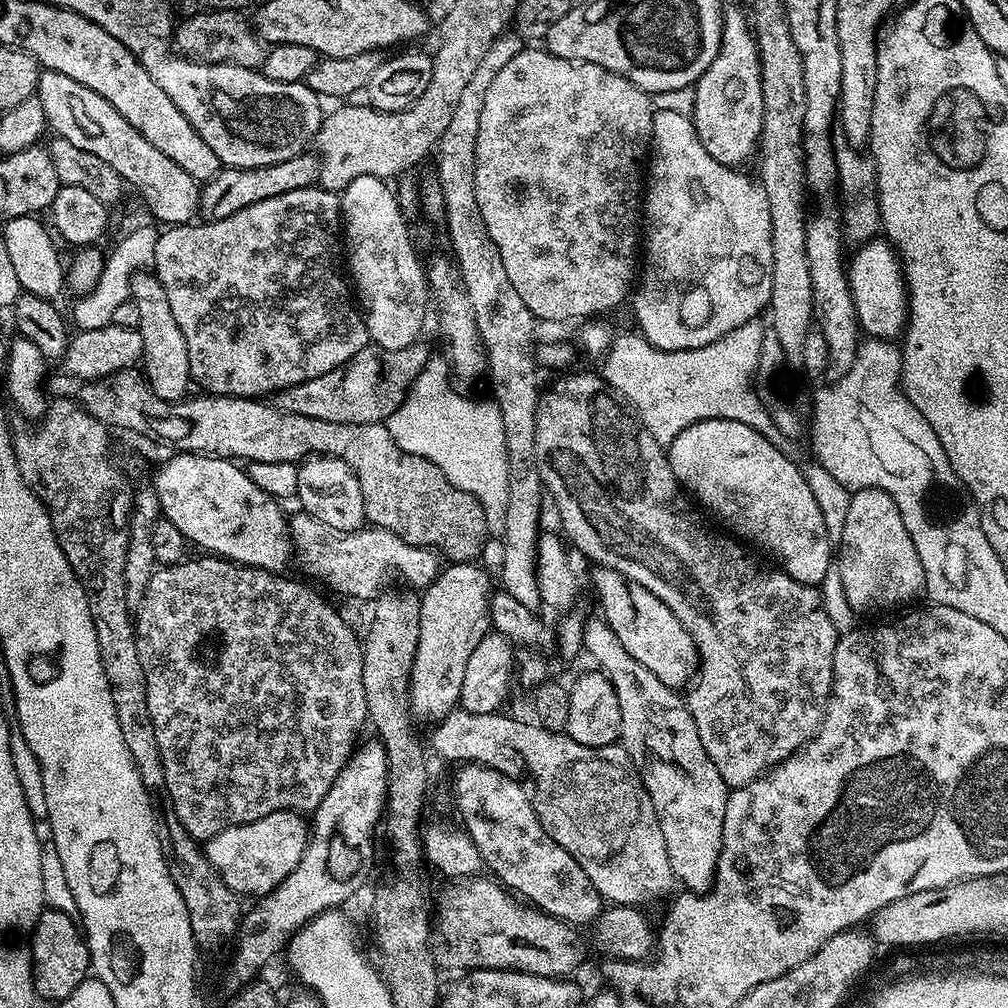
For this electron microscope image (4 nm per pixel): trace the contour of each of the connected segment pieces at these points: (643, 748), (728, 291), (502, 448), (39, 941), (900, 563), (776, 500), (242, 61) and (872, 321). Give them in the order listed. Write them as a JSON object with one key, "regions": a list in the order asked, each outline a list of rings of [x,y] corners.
{"regions":[[[[603,618],[589,619],[585,623],[582,648],[585,653],[588,651],[592,655],[592,660],[596,663],[593,665],[614,686],[618,710],[622,714],[619,743],[630,754],[636,772],[648,791],[648,797],[656,811],[656,821],[666,842],[666,854],[673,877],[679,883],[681,880],[687,891],[697,894],[711,893],[716,883],[716,867],[722,850],[722,830],[730,789],[722,774],[718,774],[718,766],[710,762],[710,754],[706,754],[706,746],[702,746],[702,738],[698,738],[698,726],[694,726],[694,718],[685,697],[677,689],[666,686],[666,682],[661,682],[650,670],[646,670],[642,662],[634,662],[634,658],[626,654],[622,642],[618,642],[618,634],[614,634],[612,627]]],[[[660,110],[653,111],[652,113],[652,142],[650,145],[650,179],[646,184],[646,199],[642,204],[642,212],[646,217],[646,248],[648,244],[648,253],[643,253],[642,256],[642,275],[638,280],[638,287],[635,289],[634,295],[631,297],[630,305],[632,304],[632,312],[636,315],[635,327],[638,329],[639,335],[643,336],[645,340],[649,340],[652,343],[652,347],[661,348],[667,352],[673,352],[674,350],[686,350],[687,348],[697,348],[698,346],[706,346],[710,342],[714,342],[718,338],[722,338],[730,330],[734,330],[738,326],[742,326],[746,322],[757,319],[761,314],[760,311],[765,311],[768,308],[768,291],[770,291],[770,282],[772,281],[772,238],[770,235],[770,229],[768,227],[768,199],[766,198],[766,190],[761,186],[759,179],[747,176],[746,173],[740,172],[744,170],[737,170],[735,167],[718,162],[718,158],[714,158],[710,154],[710,150],[706,150],[706,146],[702,146],[702,142],[698,138],[696,128],[692,124],[691,115],[684,115],[675,110]]],[[[447,359],[429,360],[422,374],[413,382],[411,390],[404,395],[404,400],[398,406],[398,410],[394,410],[394,414],[388,416],[386,427],[394,443],[403,452],[409,452],[434,462],[438,470],[442,470],[444,477],[455,488],[470,494],[479,504],[482,504],[485,525],[489,529],[500,530],[504,526],[504,509],[508,503],[508,451],[500,406],[495,402],[479,404],[478,401],[456,392],[455,386],[457,387],[450,375],[450,365]]],[[[48,908],[41,912],[35,928],[30,933],[30,947],[35,991],[39,995],[41,992],[48,1000],[59,1002],[74,994],[74,990],[89,975],[90,957],[85,933],[73,917],[62,914],[57,908]]],[[[858,488],[851,493],[850,510],[846,510],[846,526],[842,526],[842,538],[838,545],[838,563],[846,600],[860,614],[871,608],[892,608],[895,604],[904,604],[925,591],[922,558],[918,558],[918,550],[914,550],[906,522],[902,522],[902,514],[886,490]]],[[[703,420],[686,426],[682,434],[667,445],[666,451],[676,479],[691,493],[701,509],[709,508],[718,519],[725,520],[741,541],[765,548],[773,556],[771,559],[790,574],[790,578],[813,586],[822,584],[827,568],[834,562],[834,545],[826,534],[822,512],[818,510],[818,502],[814,502],[814,494],[810,494],[801,465],[792,464],[783,447],[772,444],[758,434],[758,430],[750,430],[750,426],[742,422]]],[[[223,8],[217,12],[192,12],[174,28],[174,44],[179,55],[202,64],[233,64],[259,69],[266,59],[266,48],[255,27],[243,20],[239,11]]],[[[883,238],[869,240],[855,249],[852,264],[847,265],[848,288],[852,291],[852,301],[856,307],[859,327],[864,328],[869,337],[891,341],[901,335],[906,323],[906,289],[902,265],[896,249]]]]}

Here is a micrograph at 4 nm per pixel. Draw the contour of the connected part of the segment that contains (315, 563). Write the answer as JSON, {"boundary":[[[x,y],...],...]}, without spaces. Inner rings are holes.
{"boundary":[[[297,511],[297,516],[287,521],[286,531],[294,549],[295,559],[308,572],[321,576],[332,588],[371,602],[381,590],[389,587],[388,580],[401,576],[407,587],[423,590],[436,579],[437,553],[431,548],[407,544],[393,532],[375,526],[359,528],[357,532],[337,532],[335,528],[318,522],[309,512]]]}

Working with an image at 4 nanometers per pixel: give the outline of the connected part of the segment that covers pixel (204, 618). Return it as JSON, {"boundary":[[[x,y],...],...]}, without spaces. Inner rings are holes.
{"boundary":[[[227,558],[204,559],[208,560],[189,559],[179,564],[157,567],[149,580],[149,588],[143,600],[143,607],[148,608],[148,616],[142,610],[134,618],[138,658],[142,662],[142,674],[146,674],[146,702],[154,722],[154,738],[158,738],[158,750],[162,754],[168,797],[176,803],[176,813],[182,826],[186,826],[189,834],[201,842],[211,840],[230,826],[266,818],[266,814],[289,810],[309,814],[315,808],[319,809],[326,794],[332,789],[334,778],[338,778],[342,766],[352,755],[360,727],[368,720],[366,686],[362,686],[364,650],[361,637],[352,633],[351,626],[340,617],[339,610],[326,597],[319,596],[308,584],[287,580],[287,575],[279,572],[252,568]],[[215,632],[220,639],[220,649],[216,652],[216,661],[207,664],[200,657],[200,647]]]}

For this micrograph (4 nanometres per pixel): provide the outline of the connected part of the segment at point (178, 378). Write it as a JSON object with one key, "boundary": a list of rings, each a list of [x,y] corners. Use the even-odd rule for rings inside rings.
{"boundary":[[[134,271],[130,279],[130,299],[134,306],[138,306],[139,330],[144,347],[143,375],[158,398],[179,400],[187,393],[184,391],[192,380],[188,347],[186,338],[182,338],[182,330],[178,330],[178,318],[174,318],[174,310],[170,310],[170,298],[166,298],[166,290],[155,271]]]}

